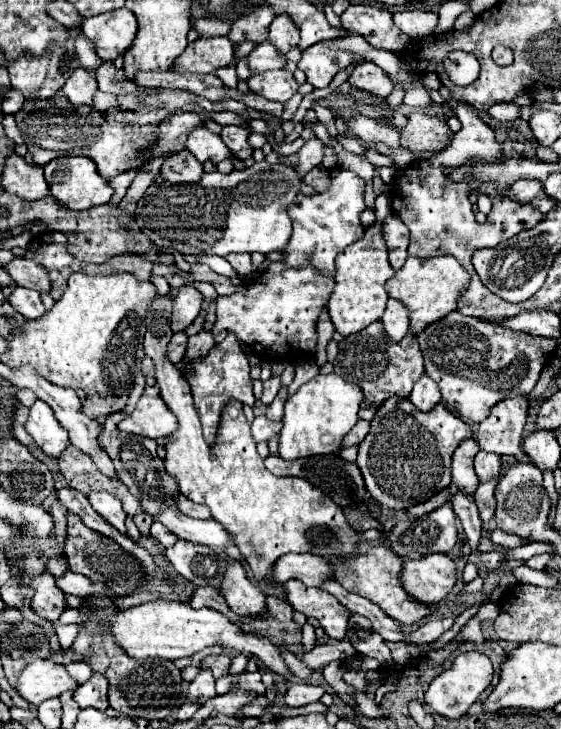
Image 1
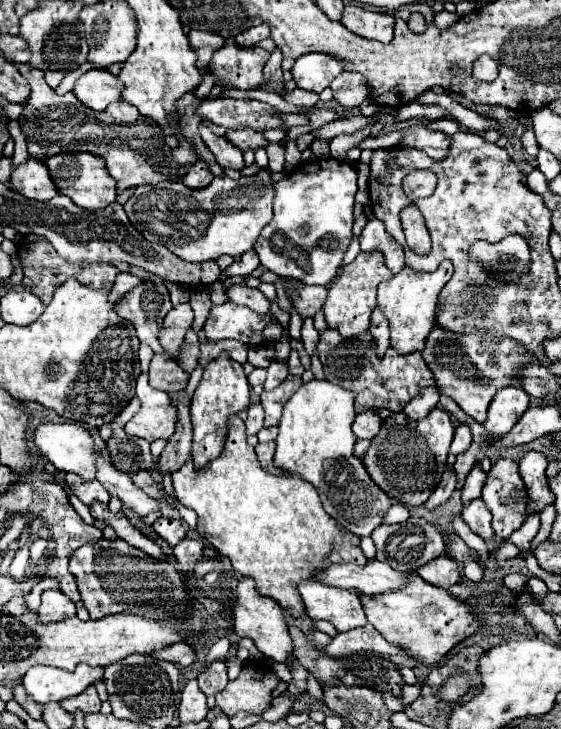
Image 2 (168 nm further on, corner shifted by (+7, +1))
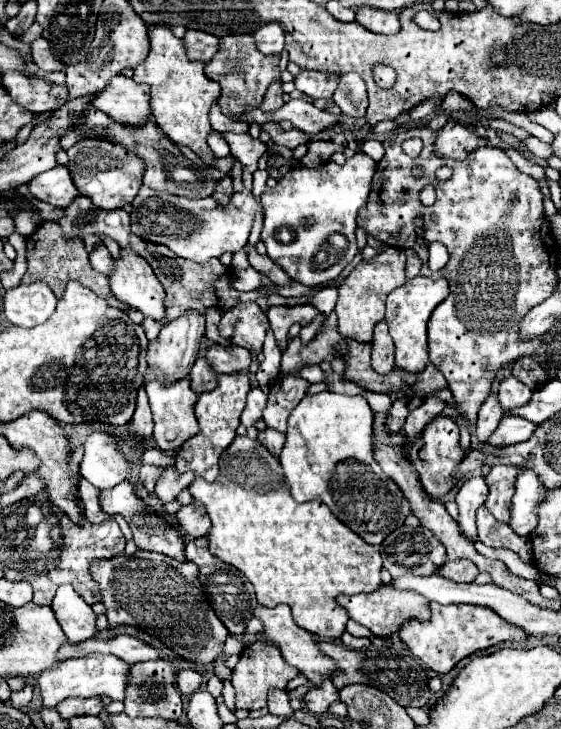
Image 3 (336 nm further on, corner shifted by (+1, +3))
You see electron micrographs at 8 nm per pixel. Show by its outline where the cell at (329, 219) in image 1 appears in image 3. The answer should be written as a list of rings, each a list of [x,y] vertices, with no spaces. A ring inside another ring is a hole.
[[[356,153],[352,159],[346,159],[344,165],[336,165],[334,161],[322,163],[314,169],[298,167],[290,169],[274,189],[264,189],[262,205],[264,205],[264,229],[262,241],[266,243],[268,257],[280,265],[292,281],[298,281],[306,287],[314,287],[326,281],[336,279],[342,269],[354,259],[358,253],[356,227],[358,209],[364,207],[372,177],[376,173],[376,163],[366,153]],[[332,233],[342,233],[348,239],[348,249],[342,259],[324,271],[314,269],[314,255],[326,243],[326,237]]]

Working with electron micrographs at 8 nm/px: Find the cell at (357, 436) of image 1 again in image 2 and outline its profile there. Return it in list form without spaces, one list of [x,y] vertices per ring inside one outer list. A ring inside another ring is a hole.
[[[372,411],[356,415],[354,427],[352,427],[356,439],[372,439],[380,431],[380,423],[382,423],[382,419],[378,415],[374,415]]]

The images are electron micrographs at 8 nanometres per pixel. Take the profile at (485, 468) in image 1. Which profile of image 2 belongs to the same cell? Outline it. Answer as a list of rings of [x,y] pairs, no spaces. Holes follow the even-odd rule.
[[[476,463],[476,465],[472,467],[472,471],[470,471],[468,477],[466,477],[464,489],[462,489],[462,501],[464,501],[464,505],[470,503],[472,499],[480,497],[480,491],[482,491],[482,487],[484,487],[484,483],[486,483],[486,475],[488,475],[488,473],[480,467],[480,463]]]

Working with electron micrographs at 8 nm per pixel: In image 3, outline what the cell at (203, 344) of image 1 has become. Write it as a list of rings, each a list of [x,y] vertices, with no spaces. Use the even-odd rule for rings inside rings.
[[[166,467],[164,475],[156,483],[154,493],[158,495],[158,499],[162,503],[170,503],[180,495],[180,491],[184,491],[194,481],[194,477],[196,475],[192,471],[186,471],[186,473],[180,475],[180,473],[176,473],[174,467]]]

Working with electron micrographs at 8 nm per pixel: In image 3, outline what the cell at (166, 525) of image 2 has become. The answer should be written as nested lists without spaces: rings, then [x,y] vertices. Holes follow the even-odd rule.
[[[198,501],[184,505],[178,513],[176,513],[178,523],[182,525],[184,533],[188,539],[198,539],[204,537],[208,533],[208,529],[212,527],[212,521],[204,509],[204,505],[200,505]]]

